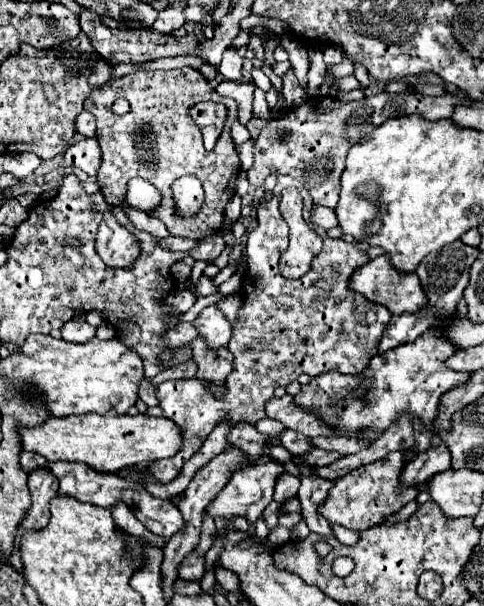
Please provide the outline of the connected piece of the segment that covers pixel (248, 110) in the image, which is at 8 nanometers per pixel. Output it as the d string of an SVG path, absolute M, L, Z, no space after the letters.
M222 81L218 85L218 94L224 97L236 99L240 105L240 123L246 125L252 119L252 103L256 86L253 83L234 81Z

